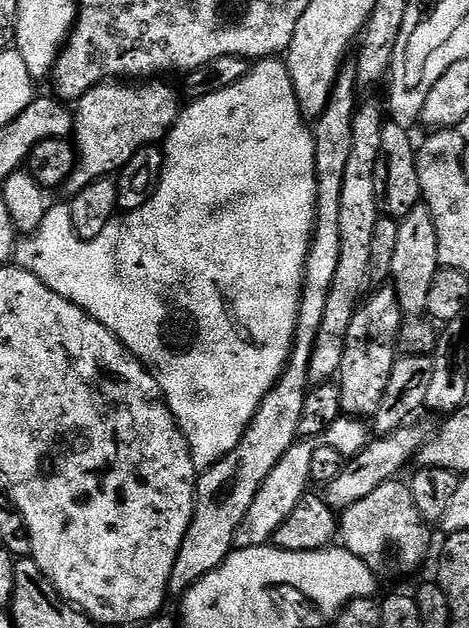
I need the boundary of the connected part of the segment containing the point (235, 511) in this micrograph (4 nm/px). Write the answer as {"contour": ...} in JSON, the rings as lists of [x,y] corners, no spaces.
{"contour":[[[344,61],[343,67],[331,89],[327,110],[314,123],[315,179],[319,185],[315,208],[315,230],[311,233],[311,251],[307,254],[307,276],[303,283],[303,300],[299,311],[299,325],[291,353],[283,374],[275,386],[261,400],[253,420],[243,433],[243,439],[222,460],[198,475],[195,487],[195,514],[191,517],[177,564],[173,566],[170,593],[182,596],[197,580],[201,580],[213,568],[217,568],[231,554],[235,533],[249,512],[249,504],[257,496],[265,476],[277,468],[277,464],[289,452],[299,438],[301,408],[305,408],[309,389],[309,360],[313,356],[313,344],[321,329],[321,319],[329,300],[329,288],[333,288],[333,276],[337,276],[337,264],[341,261],[341,184],[345,180],[345,168],[349,165],[349,152],[353,152],[353,124],[357,109],[357,68],[354,61]]]}

